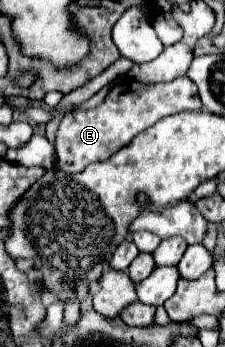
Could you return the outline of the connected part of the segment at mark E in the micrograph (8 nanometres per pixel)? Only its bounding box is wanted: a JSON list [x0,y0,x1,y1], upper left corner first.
[55,78,202,174]

